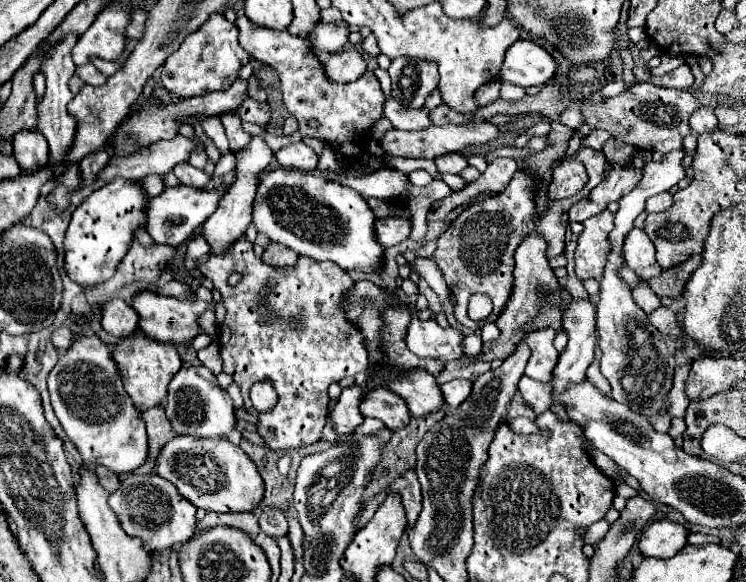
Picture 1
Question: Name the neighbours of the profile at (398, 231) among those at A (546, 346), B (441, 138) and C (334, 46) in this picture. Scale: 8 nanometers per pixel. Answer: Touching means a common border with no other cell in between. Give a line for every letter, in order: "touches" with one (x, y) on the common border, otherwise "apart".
A: apart
B: apart
C: apart

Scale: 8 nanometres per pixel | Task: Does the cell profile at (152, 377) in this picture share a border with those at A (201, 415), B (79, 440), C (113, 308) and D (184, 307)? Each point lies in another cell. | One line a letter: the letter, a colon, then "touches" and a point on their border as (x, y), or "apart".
A: touches (169, 383)
B: touches (122, 382)
C: touches (131, 335)
D: touches (156, 340)

